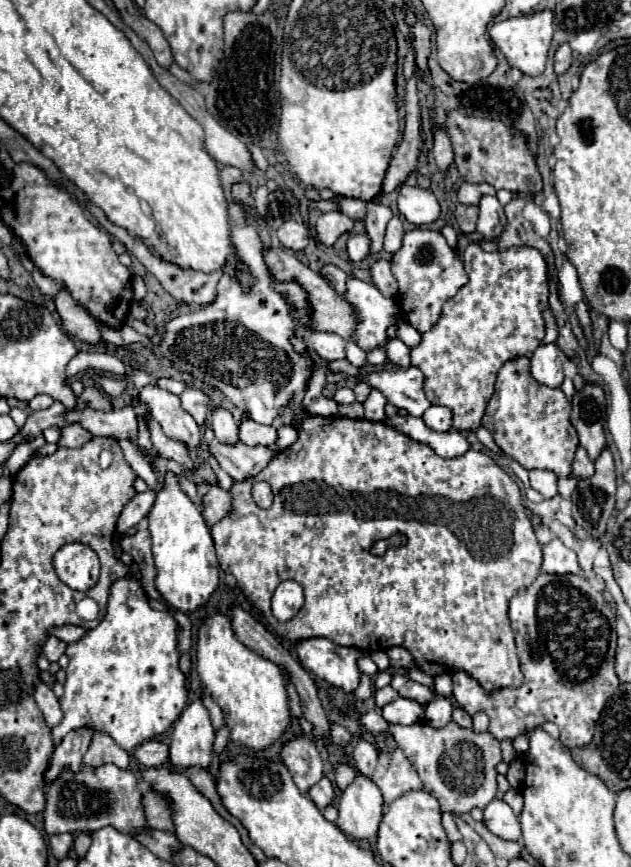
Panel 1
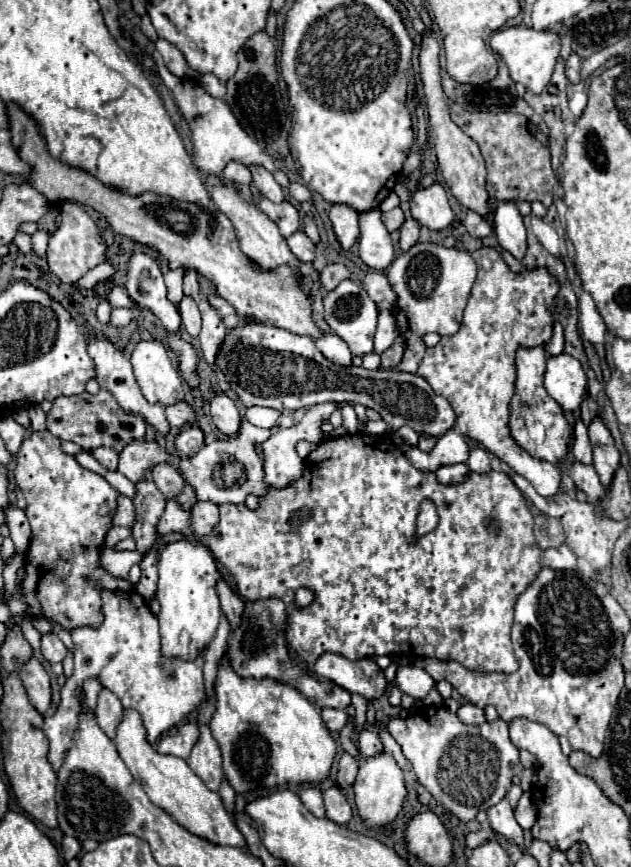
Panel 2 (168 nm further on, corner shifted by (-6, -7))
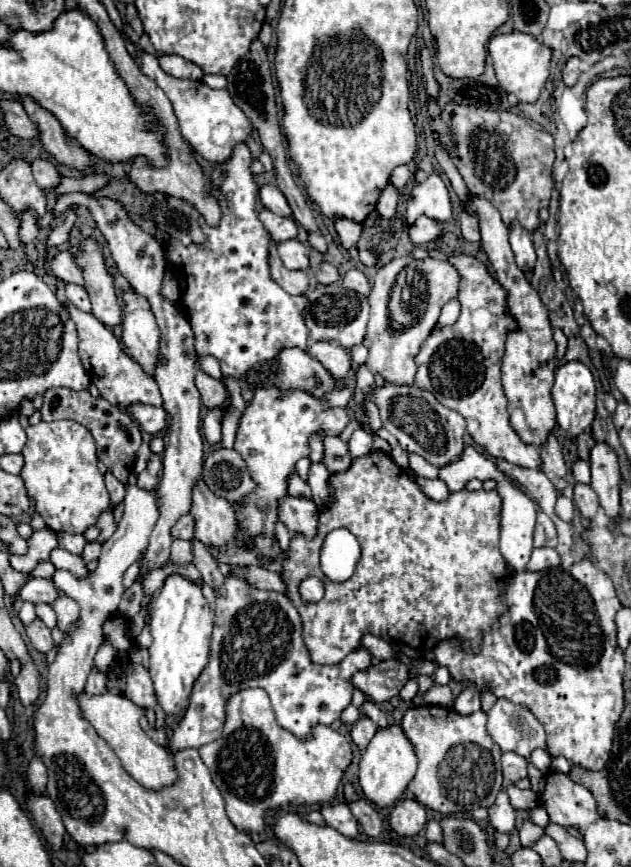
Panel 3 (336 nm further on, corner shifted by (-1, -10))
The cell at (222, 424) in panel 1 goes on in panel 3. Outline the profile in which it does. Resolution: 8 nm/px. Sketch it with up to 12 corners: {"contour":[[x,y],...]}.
{"contour":[[197,372],[195,384],[209,410],[223,410],[227,390],[221,380]]}

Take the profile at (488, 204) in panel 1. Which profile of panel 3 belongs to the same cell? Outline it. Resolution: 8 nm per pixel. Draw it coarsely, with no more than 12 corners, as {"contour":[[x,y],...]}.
{"contour":[[513,220],[509,242],[521,270],[535,264],[531,234]]}

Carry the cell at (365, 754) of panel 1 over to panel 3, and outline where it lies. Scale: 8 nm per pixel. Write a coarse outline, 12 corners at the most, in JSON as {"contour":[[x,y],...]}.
{"contour":[[369,718],[353,724],[351,738],[365,750],[377,732]]}

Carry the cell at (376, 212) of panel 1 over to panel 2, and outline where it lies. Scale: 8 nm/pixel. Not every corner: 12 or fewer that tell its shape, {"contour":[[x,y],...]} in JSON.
{"contour":[[400,207],[382,215],[388,231],[400,229],[404,223],[404,211]]}

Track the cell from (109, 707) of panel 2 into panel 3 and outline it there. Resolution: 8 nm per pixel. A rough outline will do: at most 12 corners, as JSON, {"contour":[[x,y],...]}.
{"contour":[[91,670],[87,678],[85,692],[105,694],[107,674],[97,674]]}

